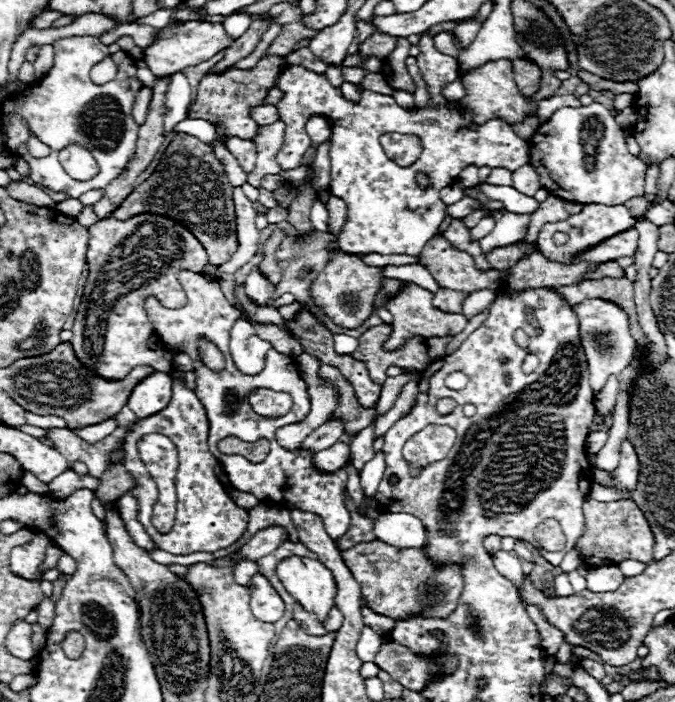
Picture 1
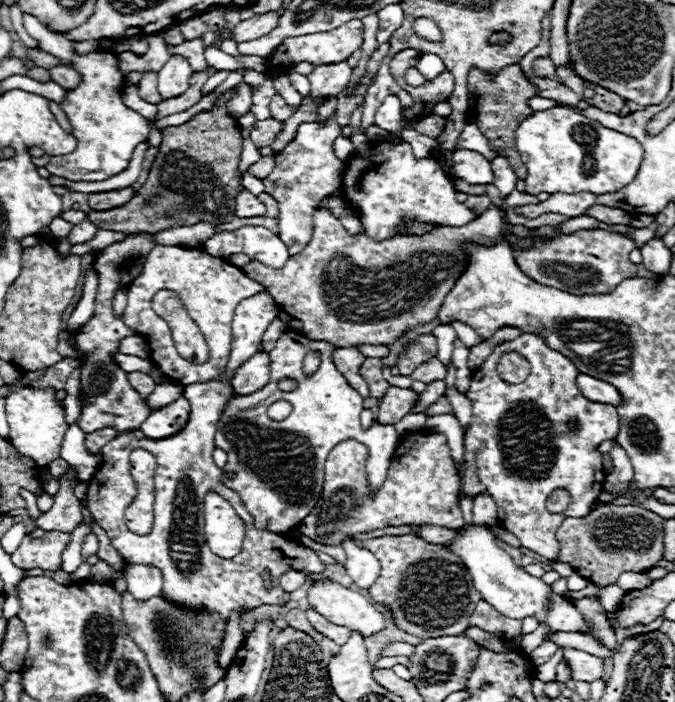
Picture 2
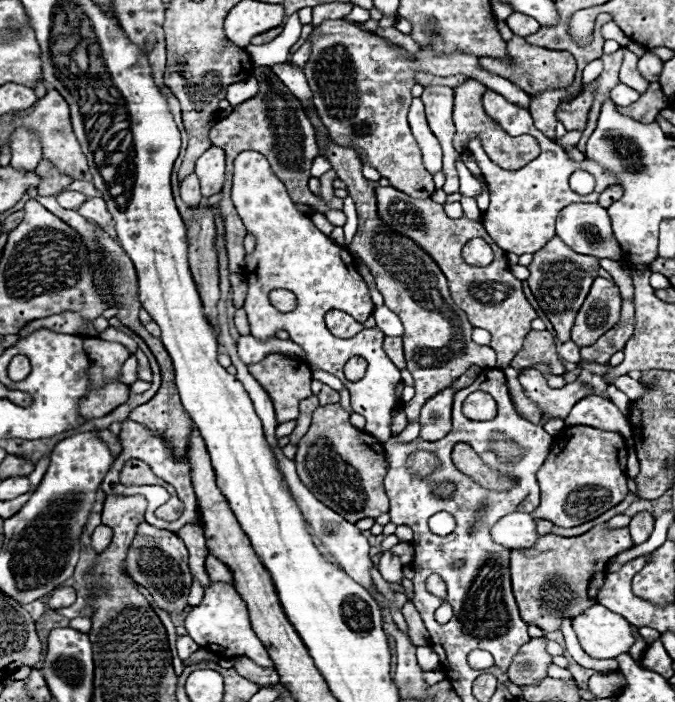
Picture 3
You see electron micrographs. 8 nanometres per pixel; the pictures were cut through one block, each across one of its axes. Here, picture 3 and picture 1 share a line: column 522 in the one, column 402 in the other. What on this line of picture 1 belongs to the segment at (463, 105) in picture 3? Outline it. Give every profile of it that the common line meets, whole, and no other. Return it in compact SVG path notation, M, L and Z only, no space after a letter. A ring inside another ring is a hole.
M384 134L380 138L380 144L382 144L386 156L392 158L400 166L414 164L422 152L420 138L408 136L408 134Z

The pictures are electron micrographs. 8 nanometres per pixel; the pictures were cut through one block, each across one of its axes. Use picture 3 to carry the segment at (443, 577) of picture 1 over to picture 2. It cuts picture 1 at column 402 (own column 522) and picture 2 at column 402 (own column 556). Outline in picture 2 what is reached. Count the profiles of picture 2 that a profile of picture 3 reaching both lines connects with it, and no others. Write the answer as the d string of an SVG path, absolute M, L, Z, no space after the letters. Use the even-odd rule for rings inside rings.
M412 534L372 538L358 546L370 550L380 560L380 576L368 592L374 602L392 608L400 630L418 638L464 634L480 594L472 584L468 568L464 568L464 562L454 552Z

